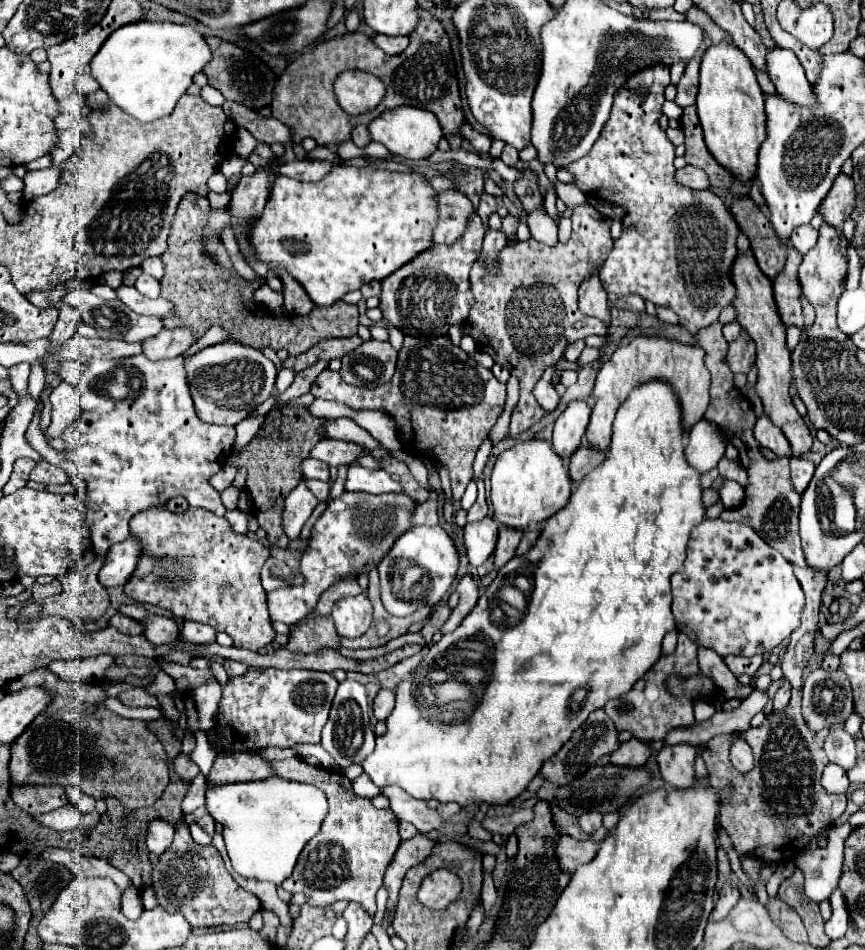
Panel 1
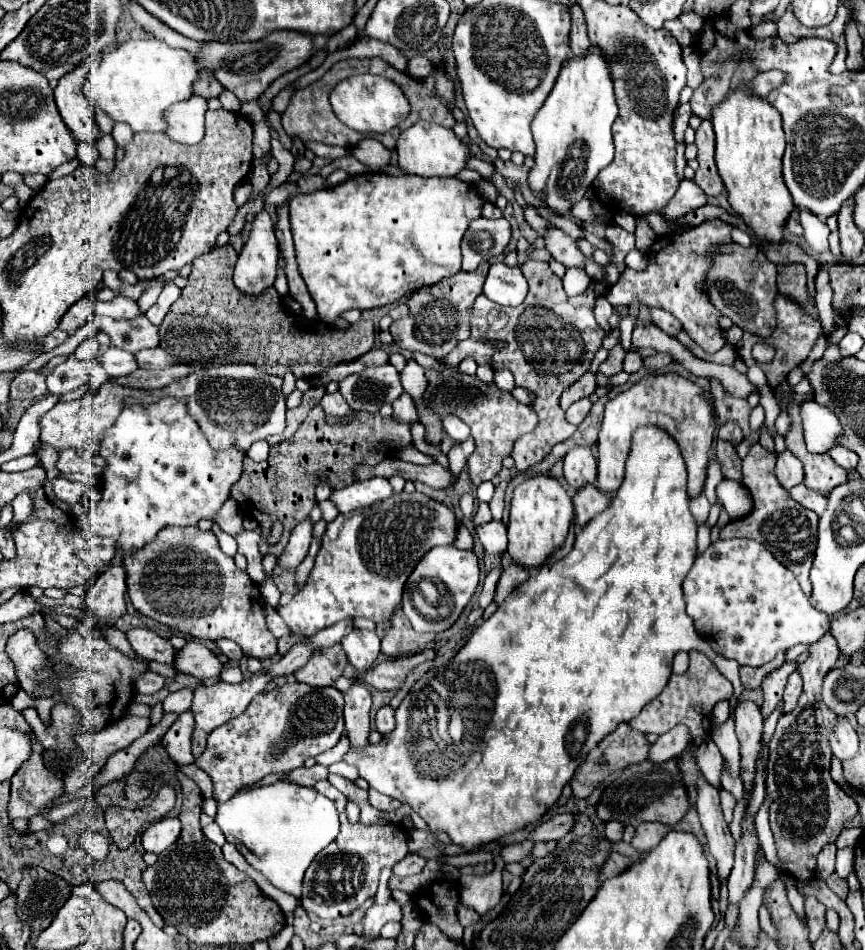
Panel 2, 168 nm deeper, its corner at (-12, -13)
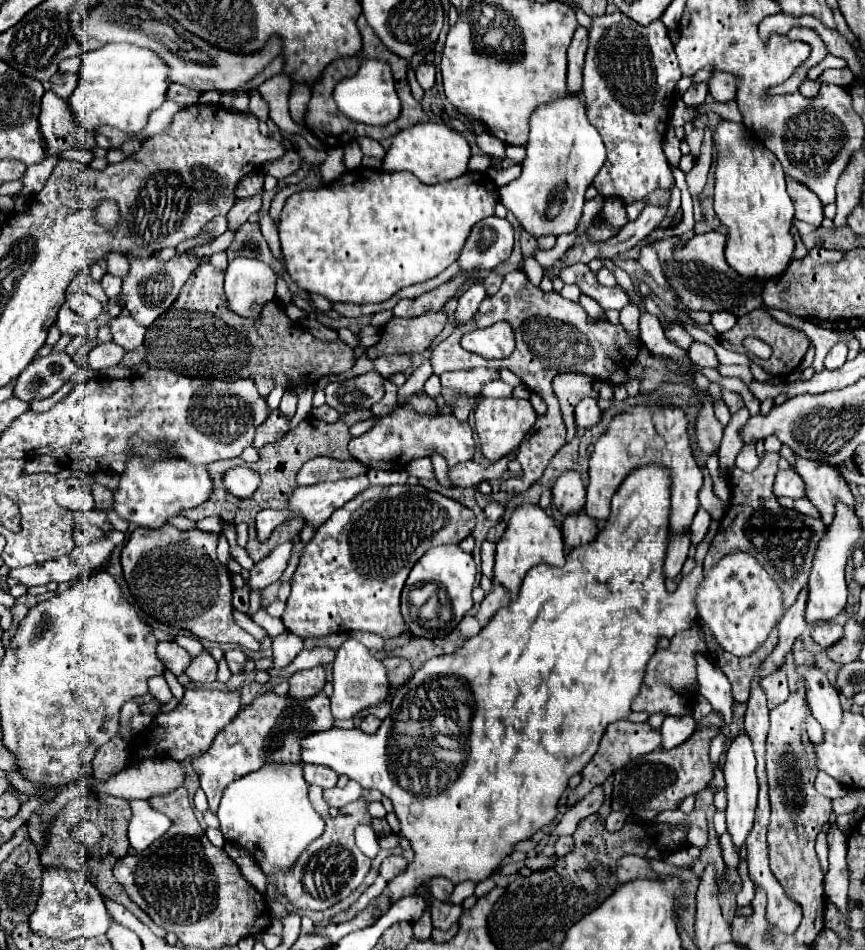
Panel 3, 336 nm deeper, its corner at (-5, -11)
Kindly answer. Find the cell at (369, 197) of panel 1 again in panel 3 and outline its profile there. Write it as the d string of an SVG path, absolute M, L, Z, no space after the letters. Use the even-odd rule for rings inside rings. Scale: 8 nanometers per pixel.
M356 168L356 170L348 170L342 178L338 178L332 184L326 184L318 190L302 190L292 194L280 216L278 216L278 236L280 236L280 248L282 248L282 258L284 258L284 268L288 272L288 276L292 278L292 282L298 284L298 288L306 290L306 292L316 292L326 296L330 302L352 302L352 304L374 304L374 302L384 302L390 300L398 290L418 284L418 282L426 282L434 276L438 276L442 270L446 270L452 262L458 260L460 250L470 234L470 230L474 228L474 224L478 224L480 220L488 218L494 214L494 208L498 204L500 196L496 190L494 180L486 174L486 172L466 172L464 176L456 178L456 180L448 180L442 184L422 184L414 174L410 172L384 172L384 170L372 170L372 168Z

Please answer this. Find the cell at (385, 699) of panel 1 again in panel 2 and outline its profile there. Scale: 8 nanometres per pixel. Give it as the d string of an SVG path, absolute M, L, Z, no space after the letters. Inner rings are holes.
M383 706L379 708L377 716L375 716L375 728L377 732L381 732L383 736L393 732L395 728L395 708L393 706Z

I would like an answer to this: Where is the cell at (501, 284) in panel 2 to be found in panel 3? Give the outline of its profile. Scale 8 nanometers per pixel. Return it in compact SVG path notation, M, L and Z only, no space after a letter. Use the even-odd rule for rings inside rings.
M476 284L476 286L470 286L460 298L458 298L458 308L454 312L456 316L456 326L462 326L466 322L470 322L476 312L478 312L478 306L480 302L486 298L486 290L482 284Z

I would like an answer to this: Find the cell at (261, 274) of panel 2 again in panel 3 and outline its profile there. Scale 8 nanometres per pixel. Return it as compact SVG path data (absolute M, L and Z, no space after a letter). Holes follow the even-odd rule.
M250 258L230 262L224 280L228 308L242 318L260 318L262 306L274 298L276 274L270 266Z

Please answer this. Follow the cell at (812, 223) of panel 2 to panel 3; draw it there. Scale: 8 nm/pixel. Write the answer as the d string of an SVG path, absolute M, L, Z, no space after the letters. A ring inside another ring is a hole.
M792 178L788 182L788 194L796 208L796 220L804 220L810 224L822 224L822 204L818 202L818 196L812 190L806 190L800 182L794 182Z

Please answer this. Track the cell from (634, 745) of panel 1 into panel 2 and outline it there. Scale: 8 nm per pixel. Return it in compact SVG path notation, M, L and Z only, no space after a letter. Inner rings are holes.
M675 726L667 734L663 734L663 736L657 738L657 742L649 750L647 760L655 762L655 764L669 762L669 760L677 758L687 748L689 742L691 742L691 738L689 738L687 728L685 726Z

